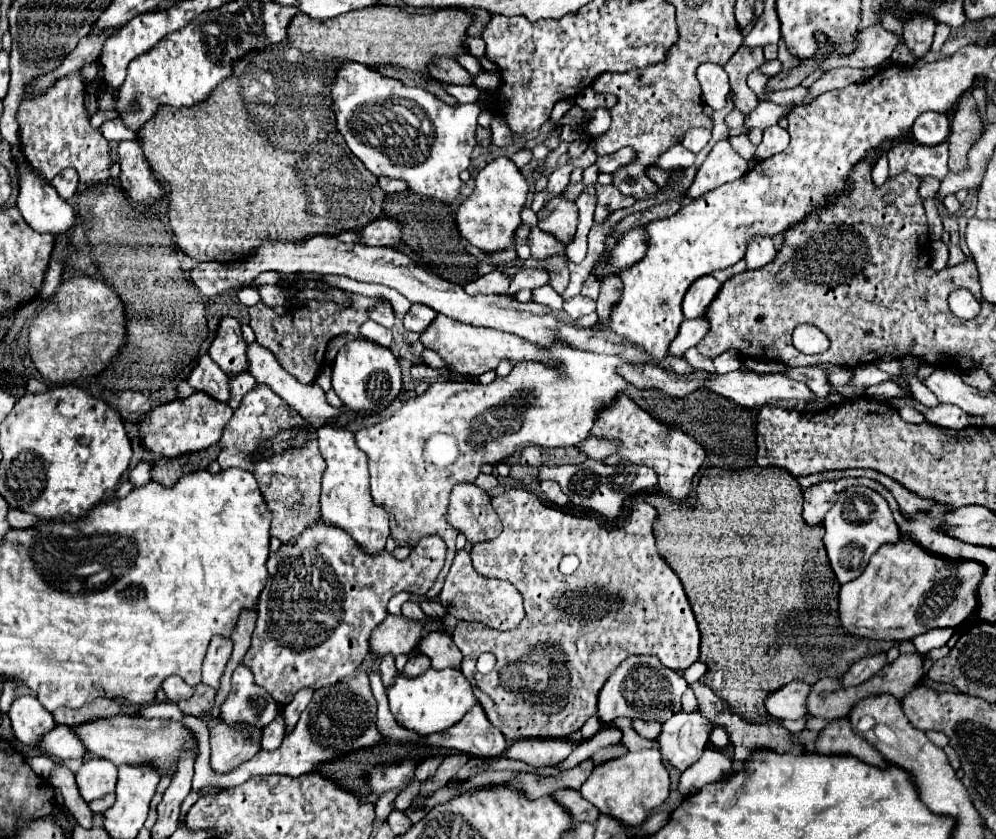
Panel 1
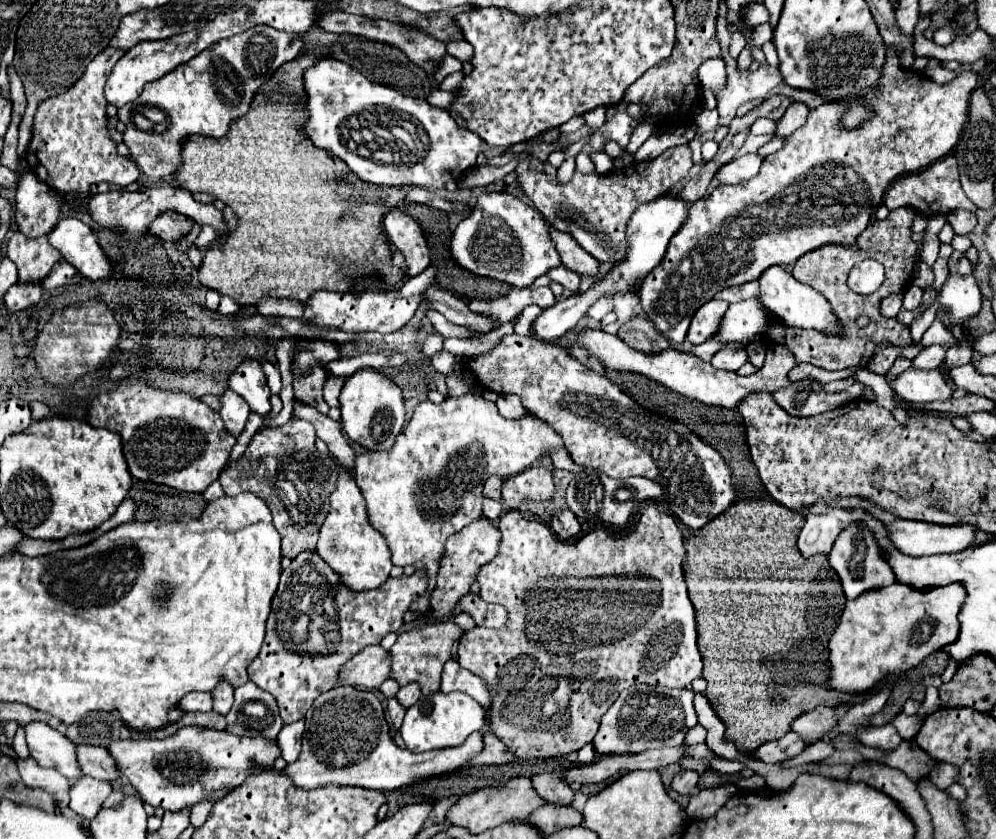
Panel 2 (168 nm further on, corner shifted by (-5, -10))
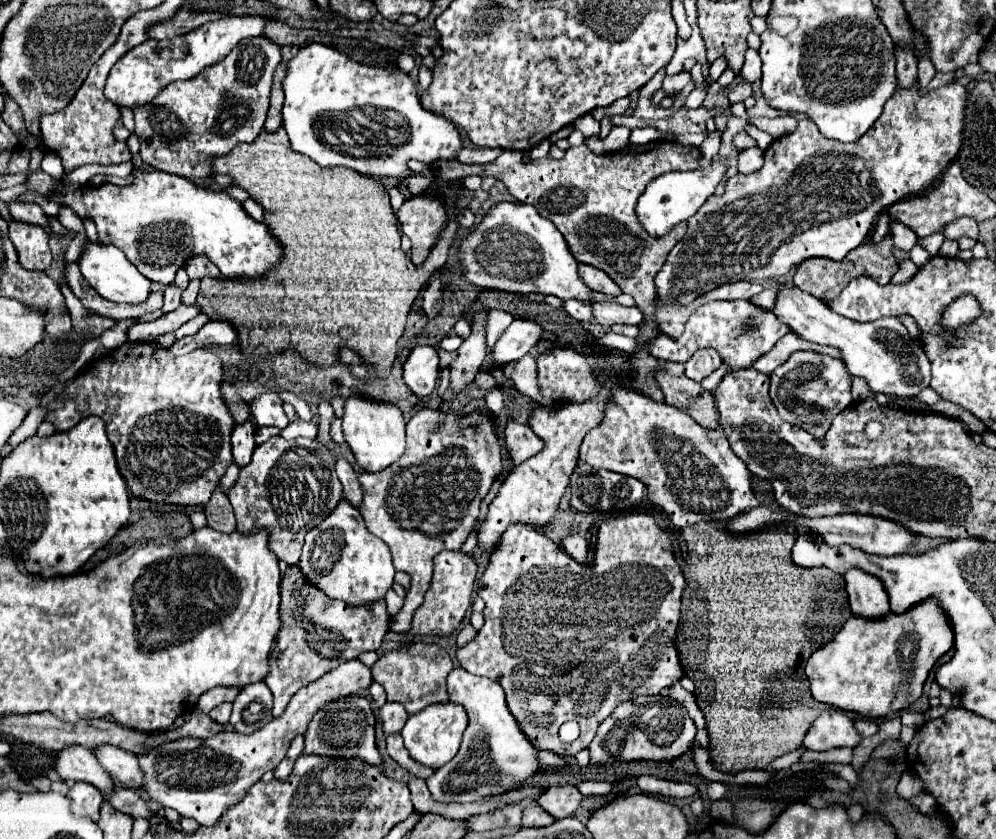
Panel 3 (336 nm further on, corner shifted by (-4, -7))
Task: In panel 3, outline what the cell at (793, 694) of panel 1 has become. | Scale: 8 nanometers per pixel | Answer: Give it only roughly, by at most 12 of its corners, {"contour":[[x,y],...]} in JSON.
{"contour":[[826,710],[804,738],[808,750],[856,748],[862,736],[838,710]]}

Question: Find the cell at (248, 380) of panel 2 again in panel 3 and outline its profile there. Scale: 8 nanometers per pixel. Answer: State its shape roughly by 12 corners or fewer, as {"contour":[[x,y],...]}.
{"contour":[[266,388],[252,402],[258,426],[286,428],[278,392]]}

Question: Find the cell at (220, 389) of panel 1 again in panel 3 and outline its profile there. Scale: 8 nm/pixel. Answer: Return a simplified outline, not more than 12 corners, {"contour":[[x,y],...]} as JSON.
{"contour":[[252,422],[232,432],[234,464],[244,468],[254,452]]}

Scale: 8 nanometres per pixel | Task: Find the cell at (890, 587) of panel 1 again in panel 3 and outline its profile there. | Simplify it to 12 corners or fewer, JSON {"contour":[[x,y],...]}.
{"contour":[[934,600],[850,618],[804,674],[816,702],[886,718],[952,648]]}

